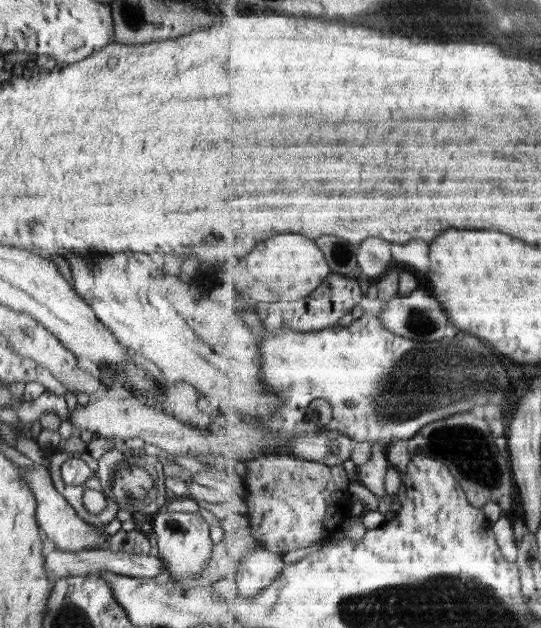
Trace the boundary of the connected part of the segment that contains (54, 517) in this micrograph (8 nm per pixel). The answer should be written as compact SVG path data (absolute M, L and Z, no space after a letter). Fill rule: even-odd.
M35 463L34 468L20 467L20 472L27 482L28 488L31 488L31 491L34 493L36 499L36 520L41 529L45 531L45 535L55 543L57 550L76 552L107 546L109 535L106 535L99 526L90 525L90 523L83 521L82 517L79 517L75 509L56 490L48 468Z

